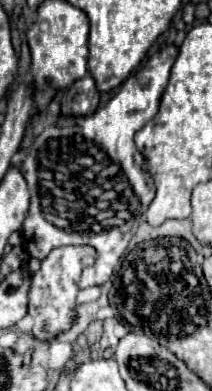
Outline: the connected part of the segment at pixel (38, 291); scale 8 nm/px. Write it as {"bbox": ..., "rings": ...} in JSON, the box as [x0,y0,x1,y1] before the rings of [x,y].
{"bbox":[28,246,96,340],"rings":[[[62,246],[54,248],[44,260],[40,270],[32,276],[30,286],[30,304],[28,312],[34,316],[34,328],[32,334],[36,338],[52,340],[56,334],[68,330],[74,322],[74,306],[76,306],[76,294],[78,294],[78,280],[84,270],[84,266],[92,266],[96,258],[96,250],[91,246]]]}

